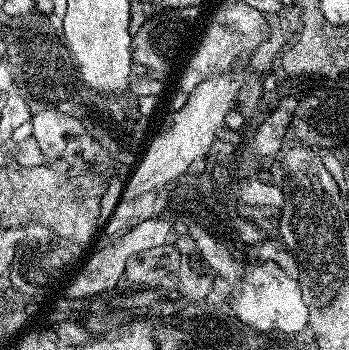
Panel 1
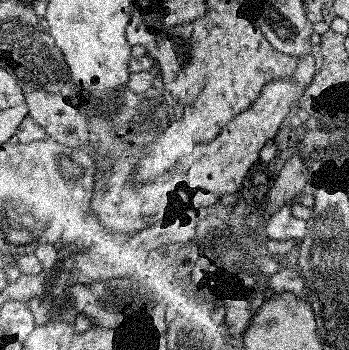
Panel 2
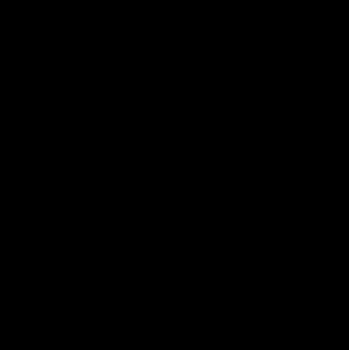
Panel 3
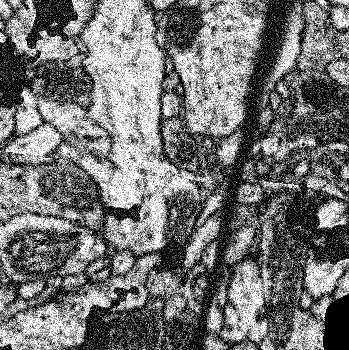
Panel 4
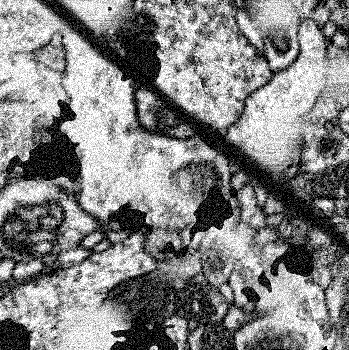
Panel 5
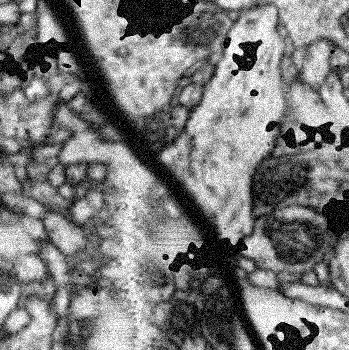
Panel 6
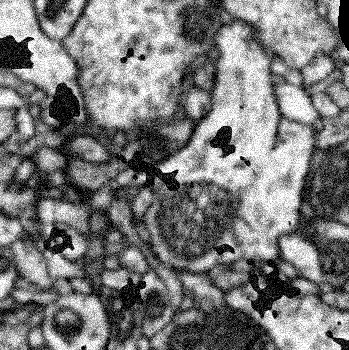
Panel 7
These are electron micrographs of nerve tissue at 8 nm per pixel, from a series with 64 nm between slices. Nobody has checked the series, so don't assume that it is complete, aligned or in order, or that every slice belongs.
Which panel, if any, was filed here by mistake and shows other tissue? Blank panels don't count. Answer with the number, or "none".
none

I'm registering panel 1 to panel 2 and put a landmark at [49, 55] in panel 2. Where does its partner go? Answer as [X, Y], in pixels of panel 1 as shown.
[64, 70]

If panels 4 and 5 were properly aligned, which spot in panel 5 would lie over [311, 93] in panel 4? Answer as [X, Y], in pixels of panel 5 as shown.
[321, 146]

